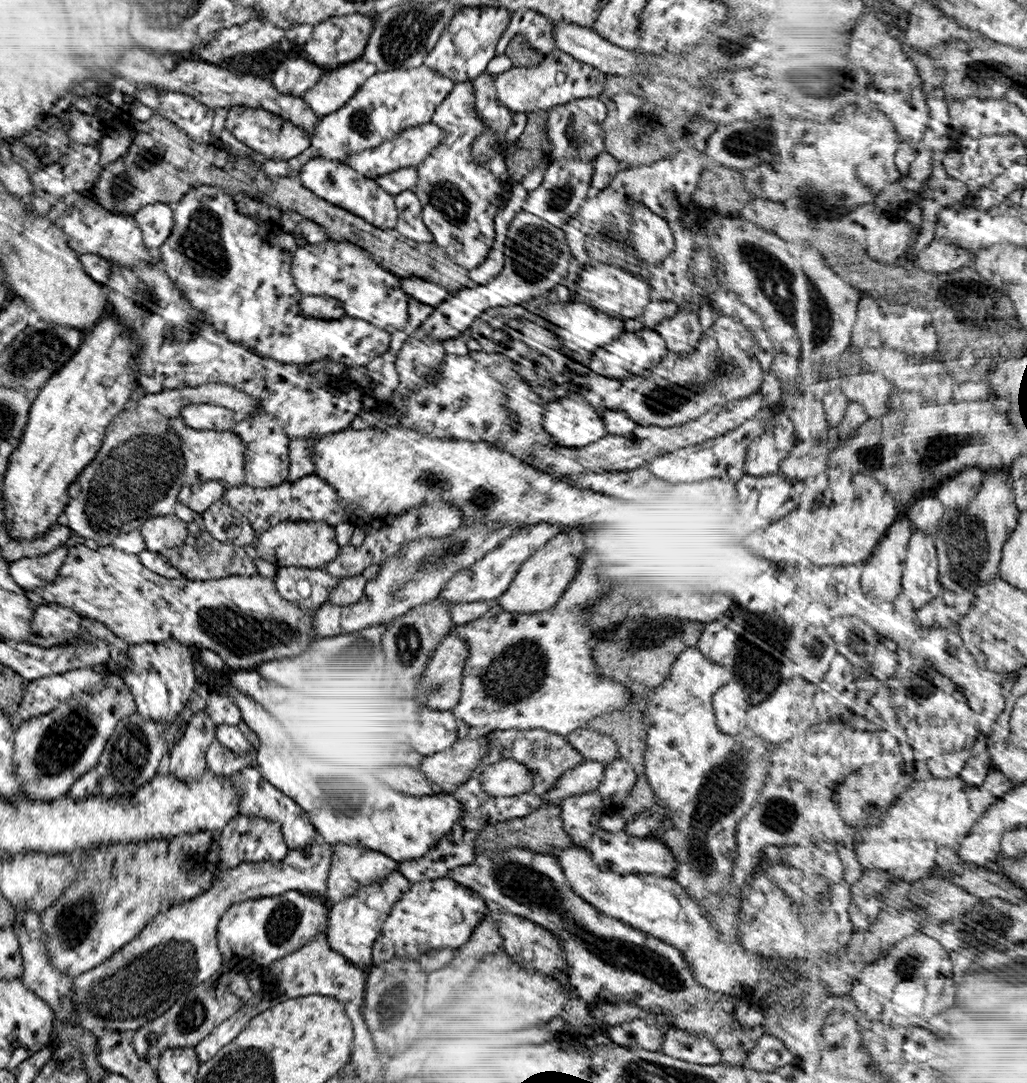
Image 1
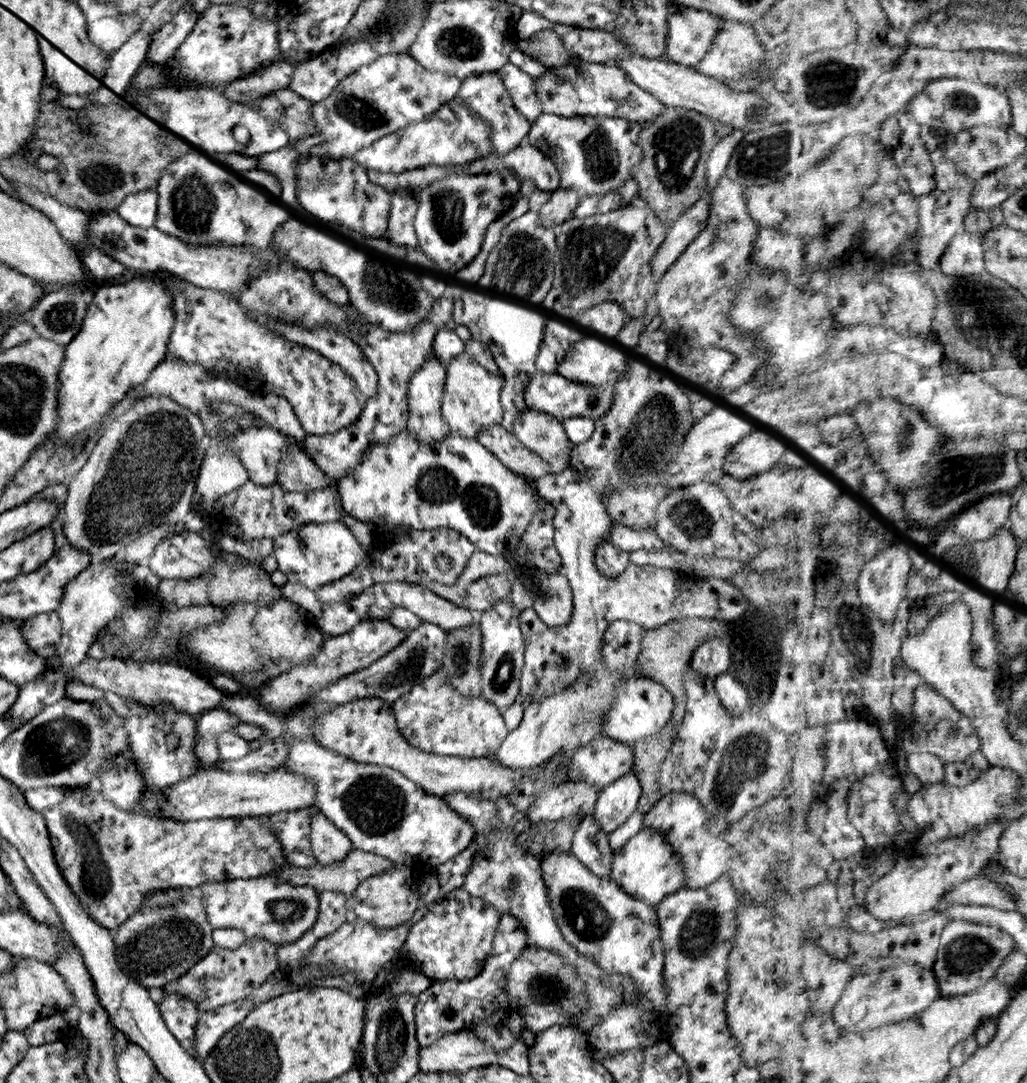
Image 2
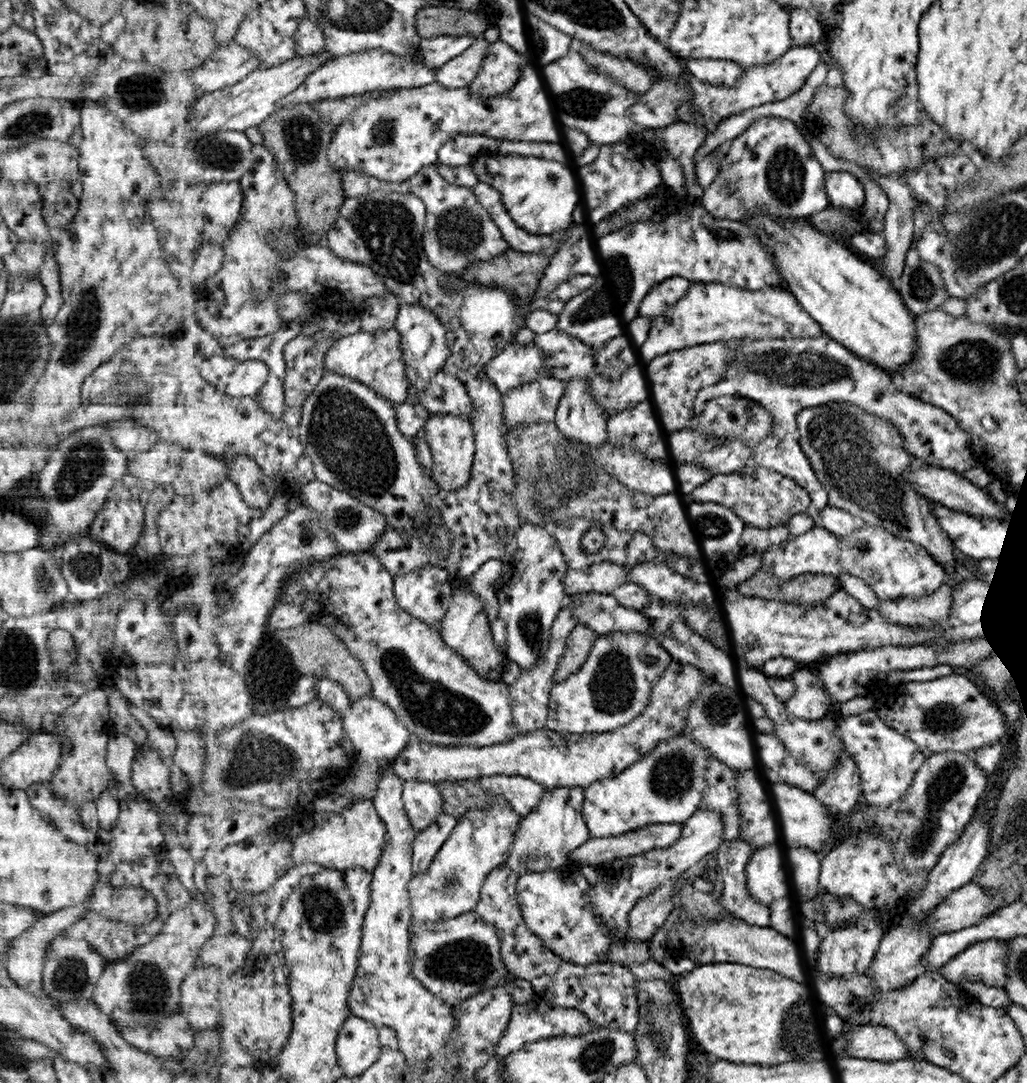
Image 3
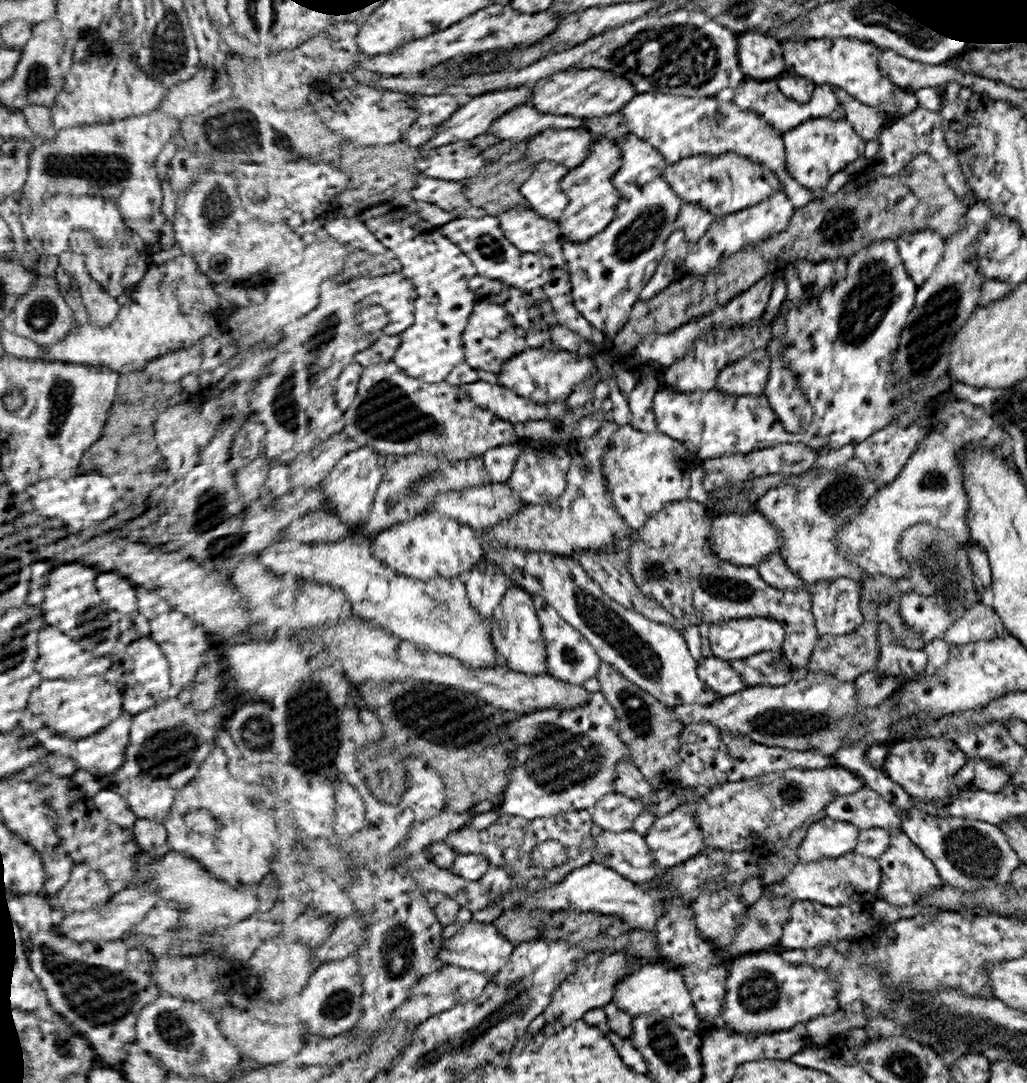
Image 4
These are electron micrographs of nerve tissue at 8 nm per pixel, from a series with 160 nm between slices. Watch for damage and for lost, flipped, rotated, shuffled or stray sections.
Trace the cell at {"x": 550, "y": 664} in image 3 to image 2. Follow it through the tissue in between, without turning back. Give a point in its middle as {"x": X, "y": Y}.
{"x": 428, "y": 607}

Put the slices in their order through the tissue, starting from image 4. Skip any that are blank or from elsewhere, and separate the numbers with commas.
4, 1, 2, 3

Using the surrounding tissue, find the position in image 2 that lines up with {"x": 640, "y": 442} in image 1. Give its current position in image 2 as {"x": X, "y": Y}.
{"x": 598, "y": 440}

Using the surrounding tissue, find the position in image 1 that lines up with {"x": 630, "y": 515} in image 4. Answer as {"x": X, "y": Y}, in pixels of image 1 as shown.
{"x": 444, "y": 429}

